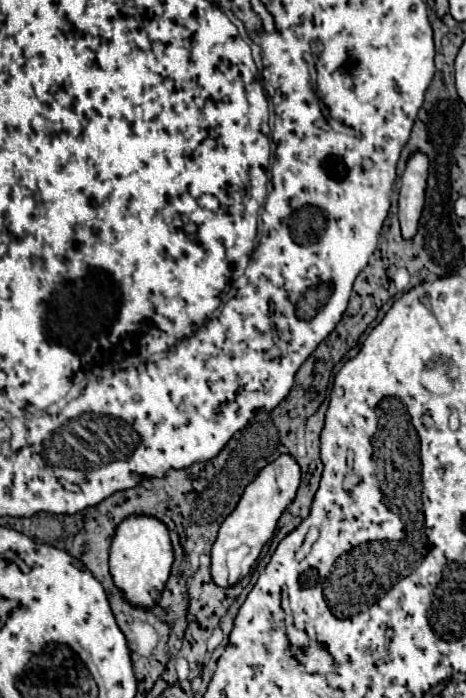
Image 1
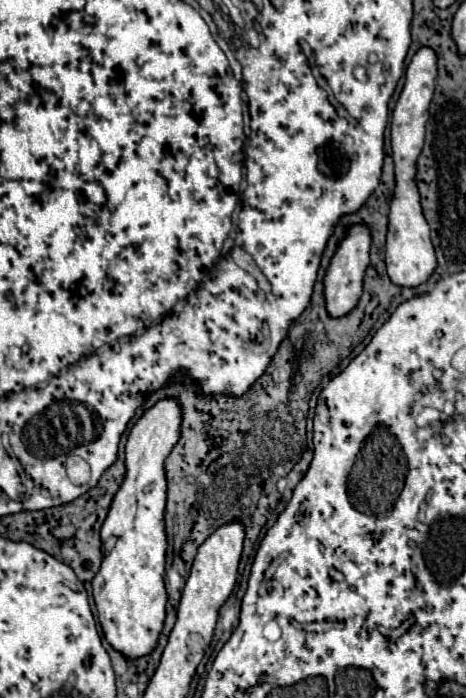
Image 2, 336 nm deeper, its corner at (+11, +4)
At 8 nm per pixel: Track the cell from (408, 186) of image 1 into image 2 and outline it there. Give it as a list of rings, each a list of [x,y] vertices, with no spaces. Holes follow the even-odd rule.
[[[420,48],[406,68],[404,90],[392,114],[392,152],[394,152],[394,196],[388,214],[386,238],[386,268],[388,276],[398,286],[418,286],[428,280],[436,268],[434,246],[430,242],[430,228],[420,208],[420,192],[416,186],[416,160],[424,146],[424,124],[428,120],[428,106],[436,82],[436,54],[430,48]]]

